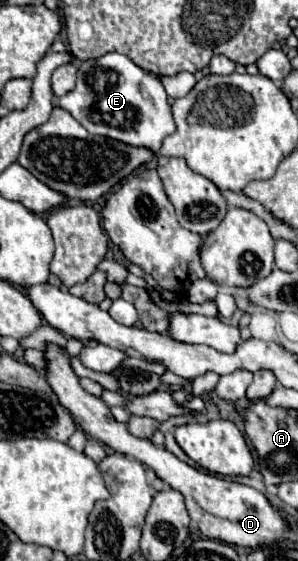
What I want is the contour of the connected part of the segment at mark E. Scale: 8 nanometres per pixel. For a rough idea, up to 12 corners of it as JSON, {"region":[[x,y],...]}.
{"region":[[82,61],[56,99],[92,135],[158,151],[176,131],[160,79]]}

